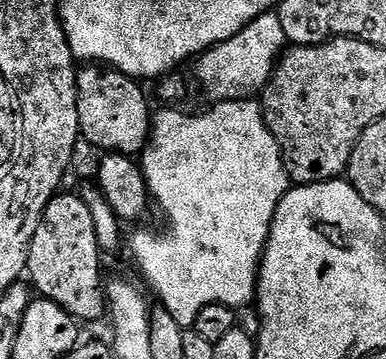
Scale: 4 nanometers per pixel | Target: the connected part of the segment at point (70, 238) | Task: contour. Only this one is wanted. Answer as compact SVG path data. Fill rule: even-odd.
M56 194L49 201L37 225L37 233L33 233L26 274L30 286L42 298L61 305L61 309L65 309L76 321L99 319L102 315L104 318L108 306L105 278L99 268L101 252L97 229L93 225L93 213L89 213L89 205L85 205L78 194L63 194Z

